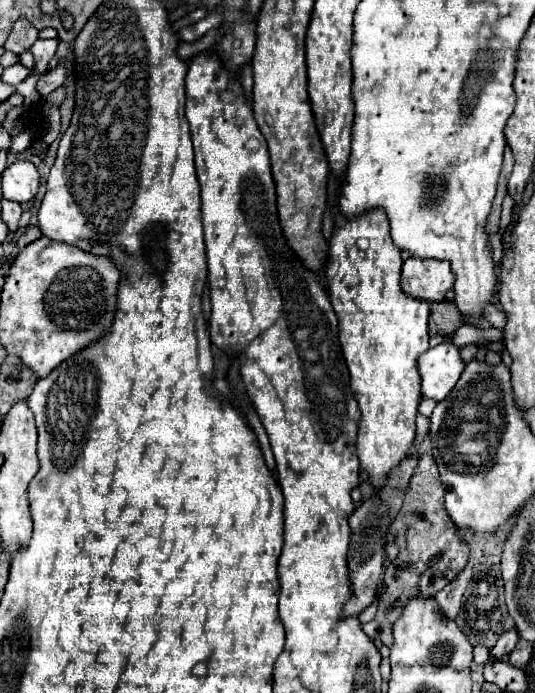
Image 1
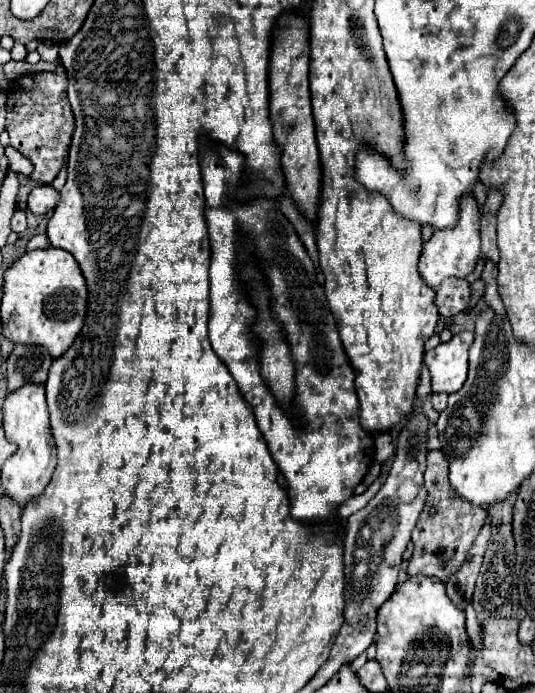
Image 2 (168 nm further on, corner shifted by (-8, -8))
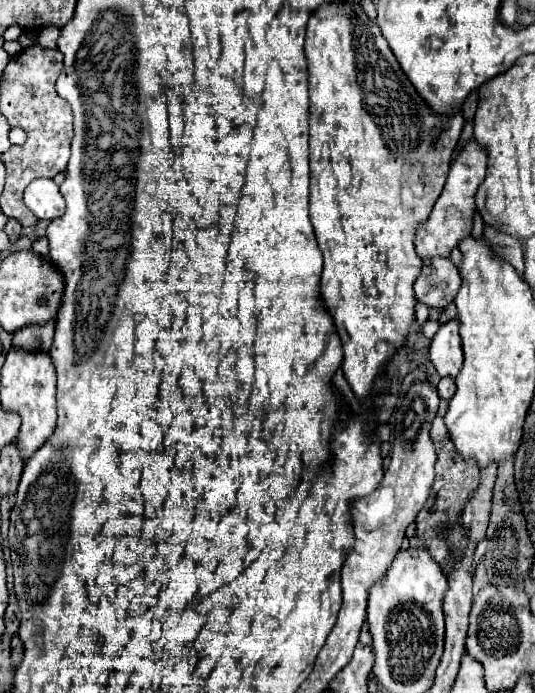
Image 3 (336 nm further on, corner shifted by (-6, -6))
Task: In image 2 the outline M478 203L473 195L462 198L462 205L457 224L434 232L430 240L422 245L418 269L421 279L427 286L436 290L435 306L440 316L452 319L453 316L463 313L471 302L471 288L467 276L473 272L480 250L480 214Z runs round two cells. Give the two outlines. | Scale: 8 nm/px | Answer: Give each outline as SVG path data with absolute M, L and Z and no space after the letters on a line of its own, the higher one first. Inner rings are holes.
M473 195L462 198L462 205L457 224L453 228L447 228L434 232L430 240L422 245L418 269L421 279L427 286L436 290L448 278L465 279L473 272L477 259L482 252L480 250L480 214L478 203Z
M448 278L436 289L434 302L440 316L452 319L469 306L470 283L466 279Z

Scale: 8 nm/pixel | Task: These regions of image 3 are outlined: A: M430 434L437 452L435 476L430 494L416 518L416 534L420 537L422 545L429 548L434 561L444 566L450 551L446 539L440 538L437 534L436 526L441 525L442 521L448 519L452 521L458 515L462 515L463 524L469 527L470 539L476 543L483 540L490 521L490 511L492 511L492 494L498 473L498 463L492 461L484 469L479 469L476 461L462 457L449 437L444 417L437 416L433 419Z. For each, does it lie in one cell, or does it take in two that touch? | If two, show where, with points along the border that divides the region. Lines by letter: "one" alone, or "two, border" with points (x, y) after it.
A: two, border (480, 469), (478, 483), (462, 509), (462, 514)

